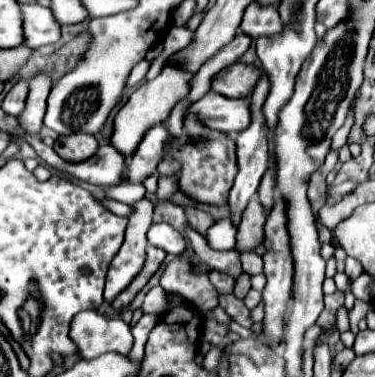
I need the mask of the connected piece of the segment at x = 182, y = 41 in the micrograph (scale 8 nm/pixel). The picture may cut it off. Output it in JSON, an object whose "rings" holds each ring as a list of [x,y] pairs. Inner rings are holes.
{"rings":[[[171,27],[165,34],[162,45],[163,51],[151,63],[146,80],[152,80],[159,75],[164,62],[175,52],[187,47],[193,39],[193,32],[185,27]]]}

